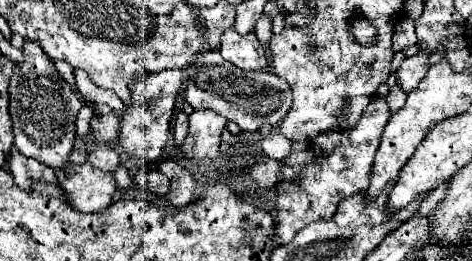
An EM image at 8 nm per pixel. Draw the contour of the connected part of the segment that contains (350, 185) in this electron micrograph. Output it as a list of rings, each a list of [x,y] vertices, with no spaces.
[[[377,98],[373,100],[365,114],[361,116],[357,128],[345,130],[345,132],[329,132],[313,140],[313,148],[317,154],[327,154],[327,156],[317,156],[313,164],[305,166],[305,180],[301,182],[281,182],[277,188],[277,222],[273,230],[273,242],[275,244],[289,244],[293,236],[305,228],[311,222],[317,220],[329,220],[339,202],[345,200],[347,196],[359,194],[367,190],[369,178],[371,178],[371,162],[379,146],[381,132],[389,120],[387,112],[387,100]]]

